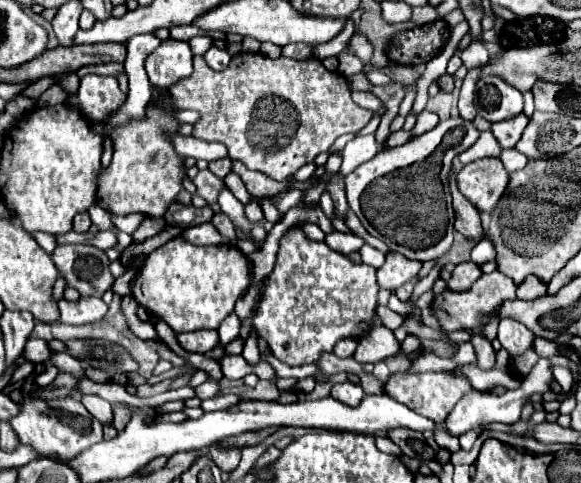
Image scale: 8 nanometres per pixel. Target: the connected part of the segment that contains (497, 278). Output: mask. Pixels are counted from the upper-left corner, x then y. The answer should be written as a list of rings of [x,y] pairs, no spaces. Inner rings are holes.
[[[500,271],[482,275],[468,291],[464,293],[454,293],[450,289],[446,289],[444,293],[436,295],[432,301],[432,315],[440,321],[440,325],[446,331],[458,331],[458,329],[474,329],[478,315],[480,313],[492,313],[502,301],[506,299],[514,299],[516,297],[516,285],[514,281],[510,281],[510,277],[506,277]]]

